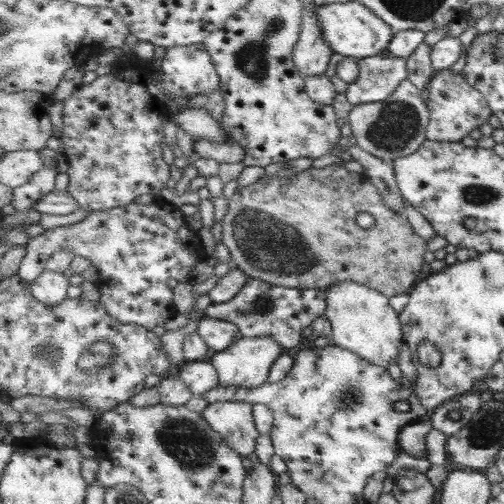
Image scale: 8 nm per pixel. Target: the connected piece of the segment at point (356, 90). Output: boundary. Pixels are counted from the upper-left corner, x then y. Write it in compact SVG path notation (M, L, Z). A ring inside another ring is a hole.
M389 50L360 58L358 65L359 78L348 84L345 91L346 100L352 105L387 100L408 78L407 61L396 57Z

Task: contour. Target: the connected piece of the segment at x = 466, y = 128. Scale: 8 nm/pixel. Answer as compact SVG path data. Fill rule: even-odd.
M450 69L437 71L433 81L427 87L426 103L430 110L430 123L426 130L426 137L439 142L461 142L471 130L489 122L493 114L486 96L471 86L462 73L455 73Z

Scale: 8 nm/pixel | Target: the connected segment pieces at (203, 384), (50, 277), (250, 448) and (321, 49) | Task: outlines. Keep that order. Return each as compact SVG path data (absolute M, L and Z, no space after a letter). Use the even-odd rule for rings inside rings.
M185 360L175 373L194 395L207 394L220 384L217 369L210 362Z
M43 271L31 284L32 293L47 306L55 306L67 298L69 277L64 273Z
M239 401L214 402L209 403L201 414L235 453L245 458L255 453L257 438L261 435L254 419L254 404Z
M304 3L303 8L303 32L294 52L294 61L297 63L303 76L315 76L325 74L331 62L331 56L335 54L323 32L319 28L319 20L315 16L316 4Z

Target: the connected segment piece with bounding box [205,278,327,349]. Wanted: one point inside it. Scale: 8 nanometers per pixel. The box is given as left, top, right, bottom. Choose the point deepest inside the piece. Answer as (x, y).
(260, 309)

